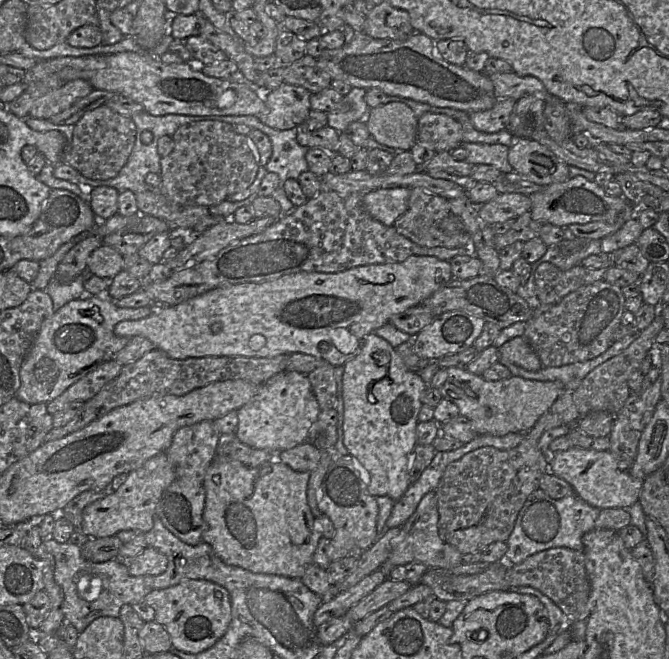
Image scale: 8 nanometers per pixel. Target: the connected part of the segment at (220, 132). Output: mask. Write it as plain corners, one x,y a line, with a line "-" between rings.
217,120
190,122
179,127
172,139
172,152
160,160
160,193
178,205
217,205
227,196
248,188
257,175
256,149
247,135
236,134
228,123

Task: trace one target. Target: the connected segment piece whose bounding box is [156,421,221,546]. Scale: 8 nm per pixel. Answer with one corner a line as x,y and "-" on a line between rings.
201,421
180,428
165,452
175,470
174,481
164,490
156,507
164,526
184,543
195,546
202,542
203,513
205,506
204,479
207,469
216,456
220,433
213,421

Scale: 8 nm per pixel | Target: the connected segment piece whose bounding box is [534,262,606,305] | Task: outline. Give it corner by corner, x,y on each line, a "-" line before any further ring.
550,262
541,263
534,272
536,295
541,305
558,303
582,286
603,280
606,269
589,269
576,265
561,270

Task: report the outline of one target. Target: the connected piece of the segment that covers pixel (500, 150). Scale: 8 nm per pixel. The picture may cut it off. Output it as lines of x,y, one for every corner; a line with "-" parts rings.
463,142
460,146
468,153
465,160
468,163
492,165
503,173
513,172
508,160
509,147
504,144

